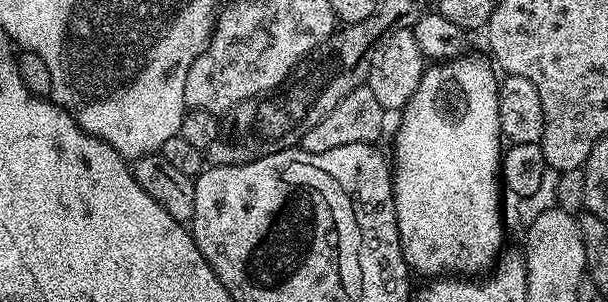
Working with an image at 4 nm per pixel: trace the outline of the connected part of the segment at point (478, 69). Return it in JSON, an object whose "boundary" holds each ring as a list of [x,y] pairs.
{"boundary":[[[464,54],[454,60],[435,62],[424,71],[421,82],[401,109],[403,121],[399,124],[399,134],[395,140],[395,160],[393,156],[393,187],[395,189],[395,217],[399,231],[399,245],[408,269],[412,273],[421,272],[424,276],[438,277],[440,274],[483,274],[498,261],[503,244],[503,212],[499,209],[501,193],[501,161],[505,151],[504,134],[499,125],[499,82],[496,69],[490,59]]]}

